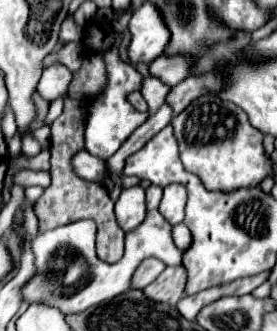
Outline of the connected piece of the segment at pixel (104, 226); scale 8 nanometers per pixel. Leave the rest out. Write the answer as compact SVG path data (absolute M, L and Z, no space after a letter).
M66 98L64 112L52 122L52 184L44 190L44 194L36 200L34 212L38 216L38 230L48 232L52 228L90 218L98 224L98 236L96 236L96 252L98 258L104 262L116 262L120 260L120 252L124 246L124 230L116 224L114 218L114 200L110 198L104 184L88 182L80 176L76 176L72 168L72 158L84 150L84 128L86 128L86 104L82 100Z

